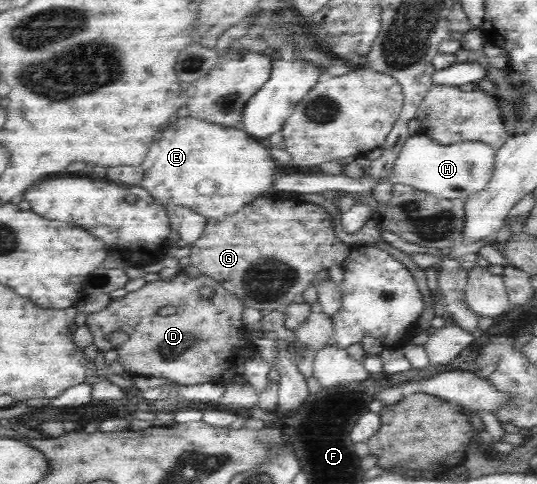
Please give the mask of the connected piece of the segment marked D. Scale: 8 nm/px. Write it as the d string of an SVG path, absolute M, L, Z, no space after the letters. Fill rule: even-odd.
M181 272L175 279L167 279L167 281L159 279L147 282L143 287L136 291L127 292L124 297L118 300L112 299L103 309L88 314L86 325L93 337L93 345L102 352L114 347L109 339L111 333L123 331L128 335L127 341L115 346L118 361L127 373L173 380L181 385L221 382L224 387L225 384L233 382L233 378L247 382L243 376L243 369L248 356L244 353L247 350L254 349L254 333L249 331L242 323L242 313L245 308L246 306L240 299L223 289L217 281L203 275L191 279ZM203 287L209 287L215 293L209 299L205 299L201 295ZM167 305L176 307L174 315L157 314Z

